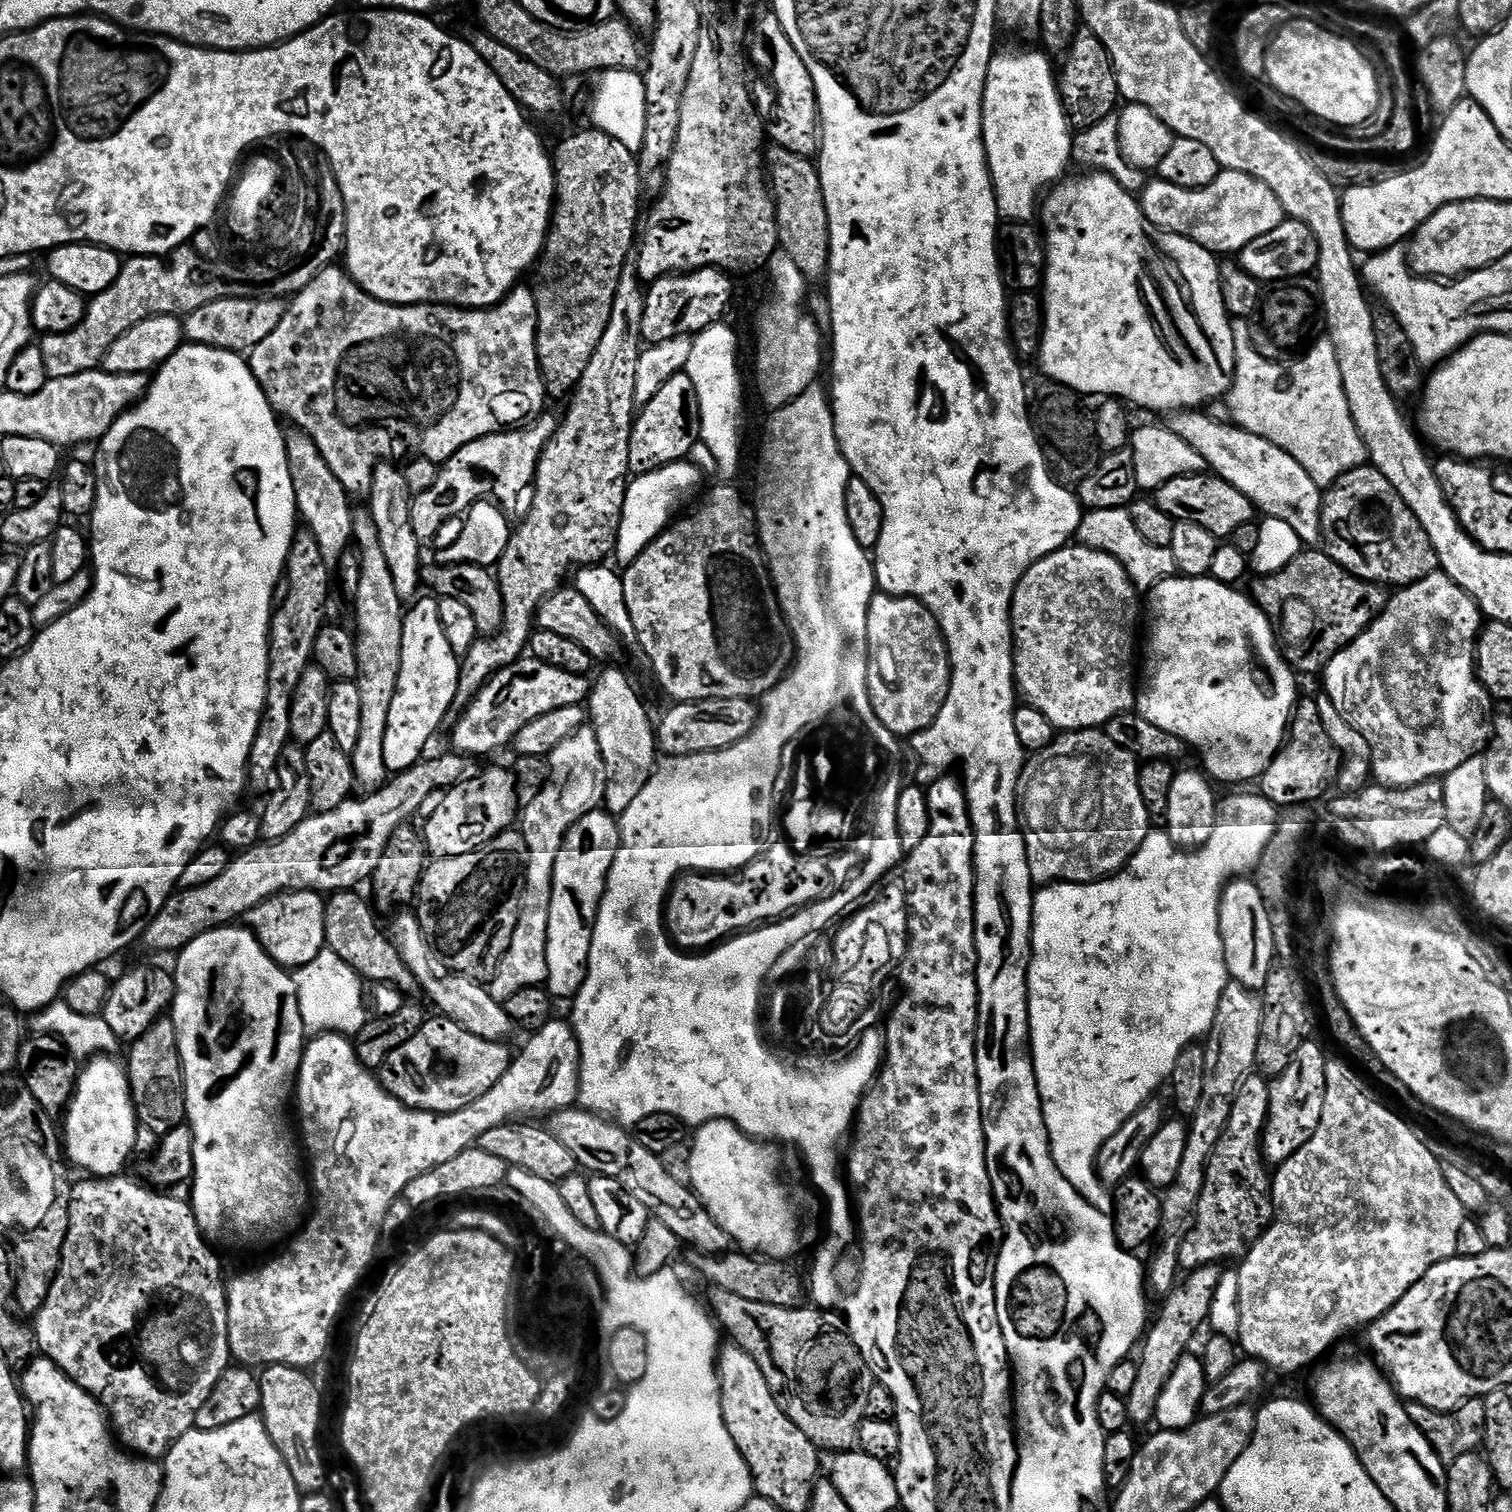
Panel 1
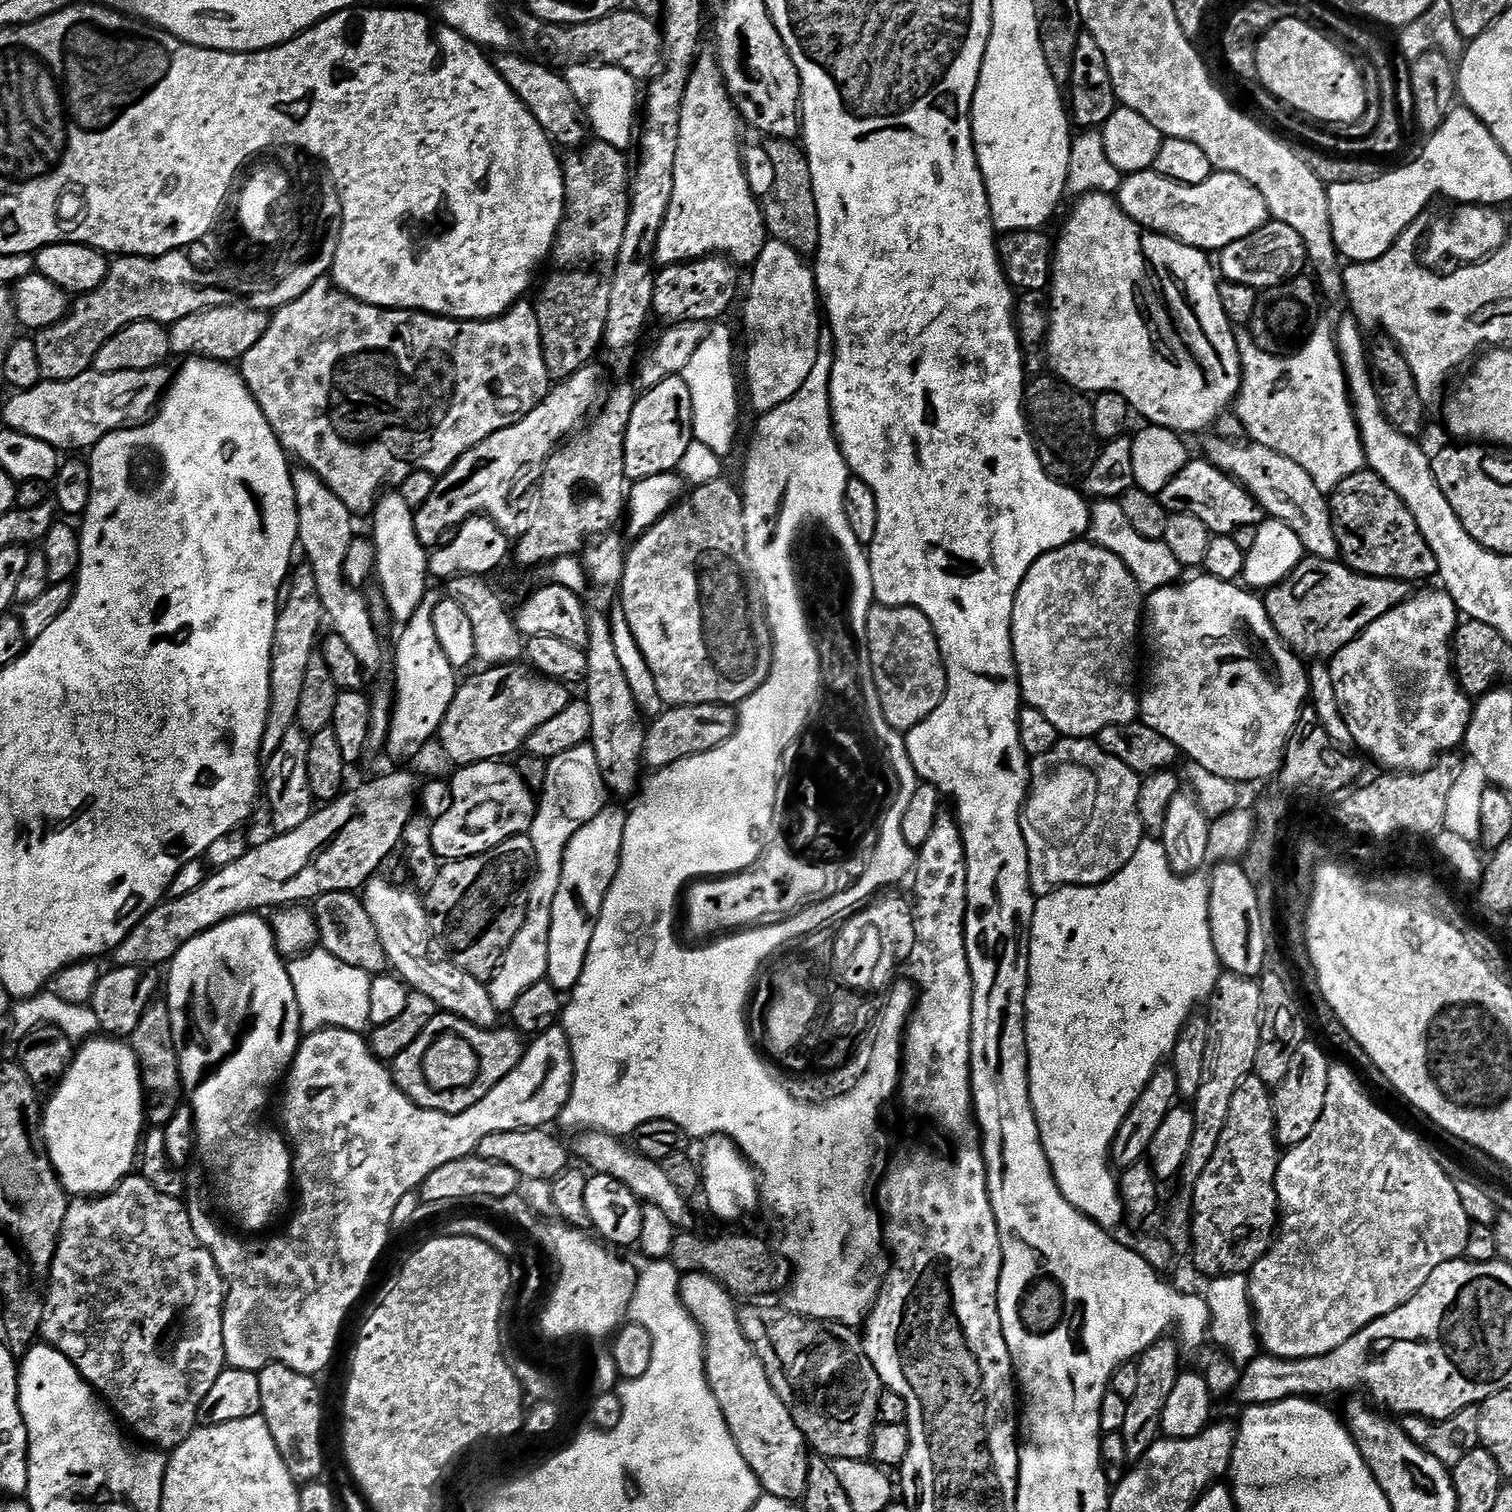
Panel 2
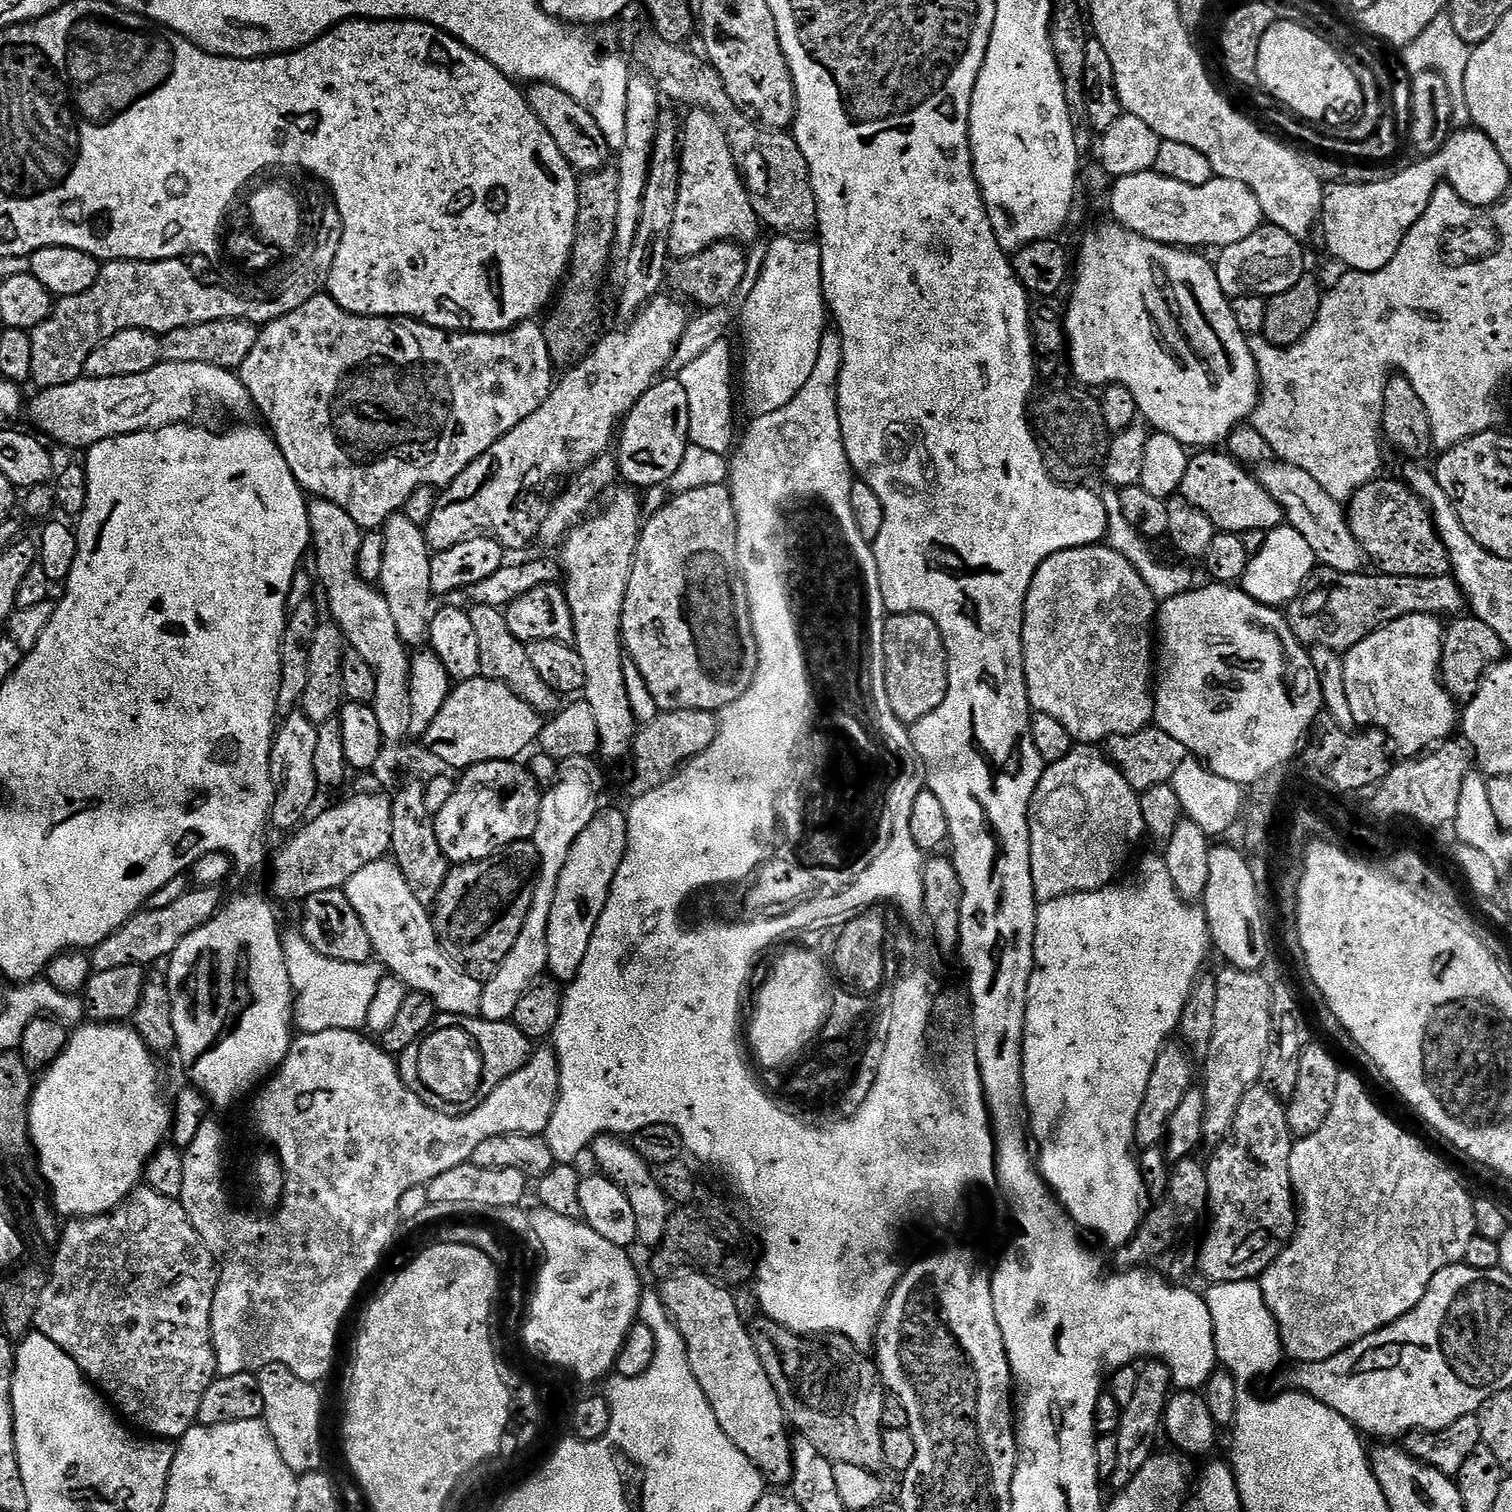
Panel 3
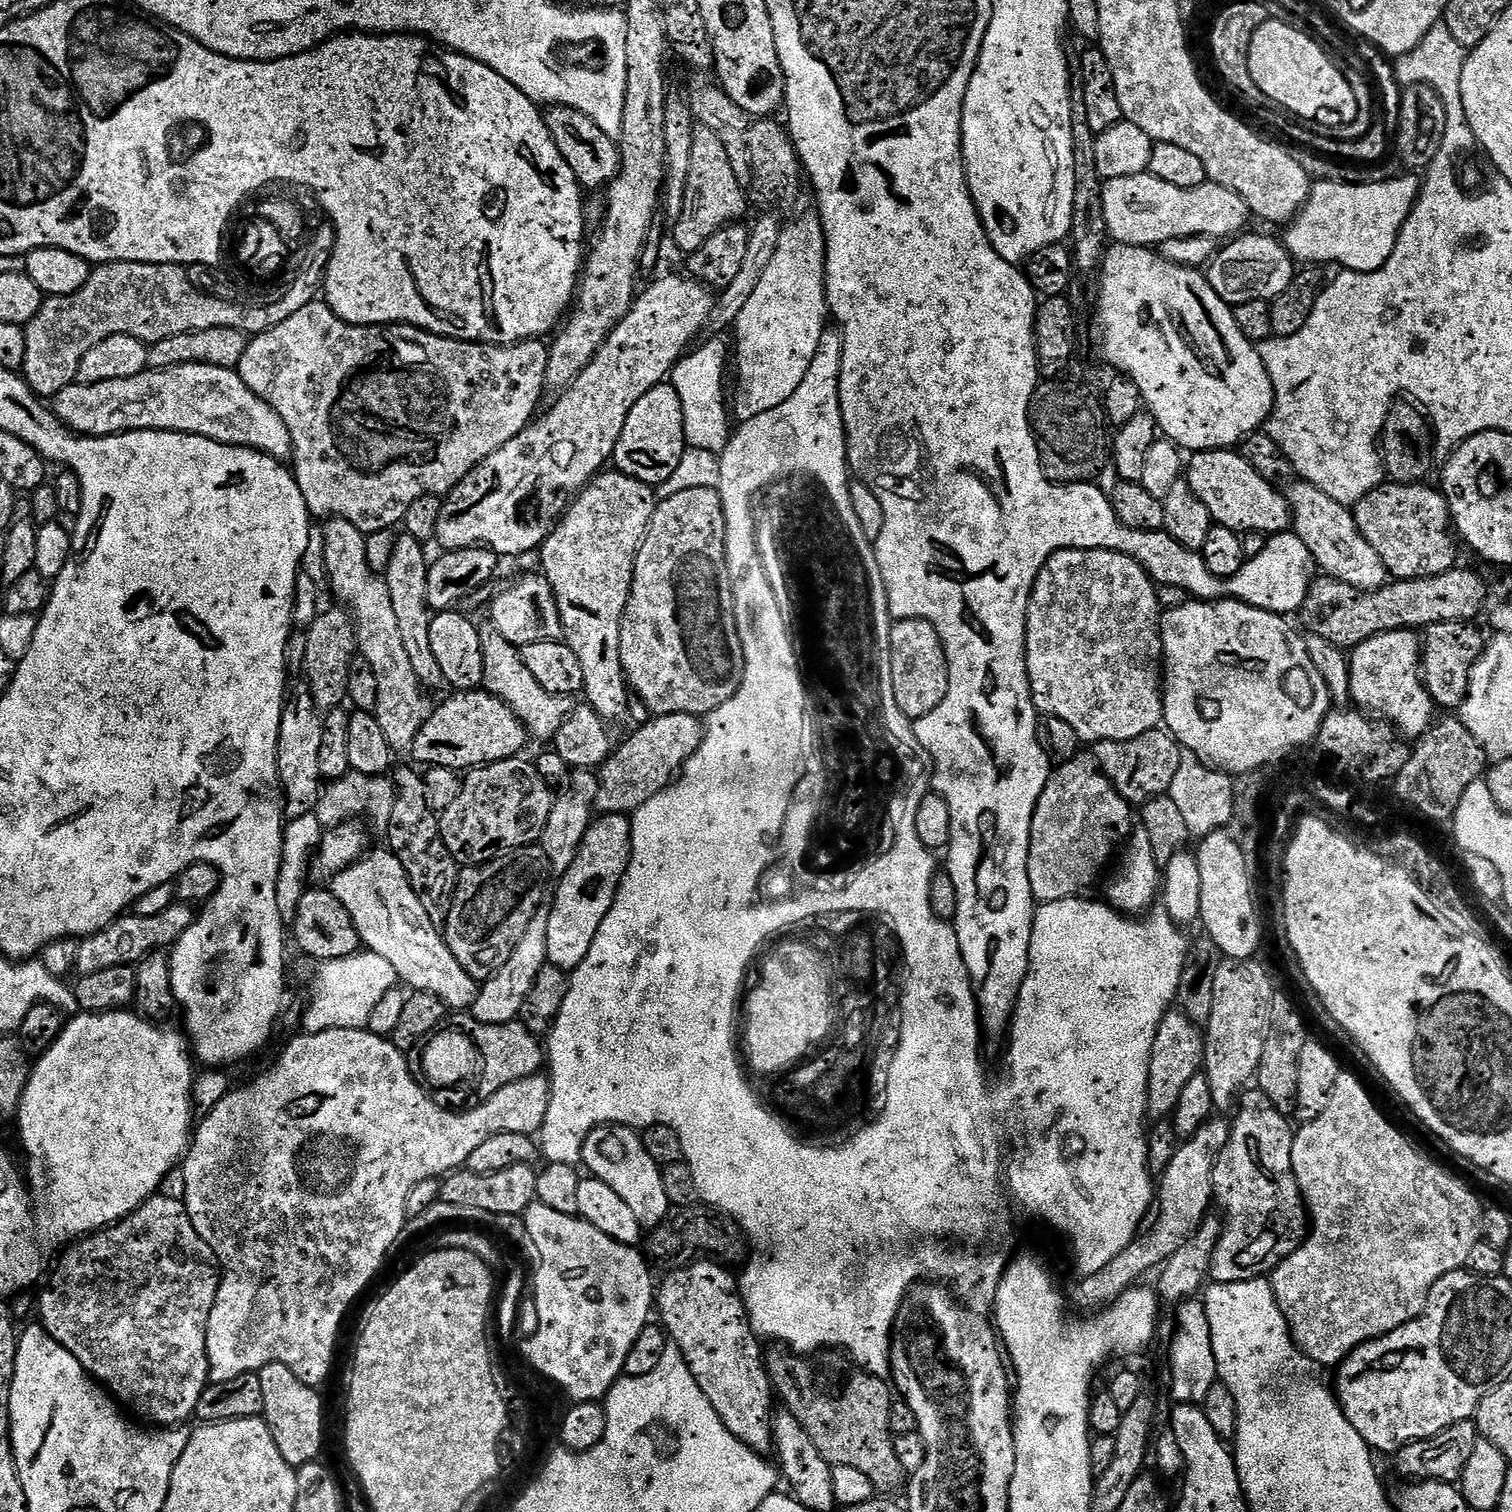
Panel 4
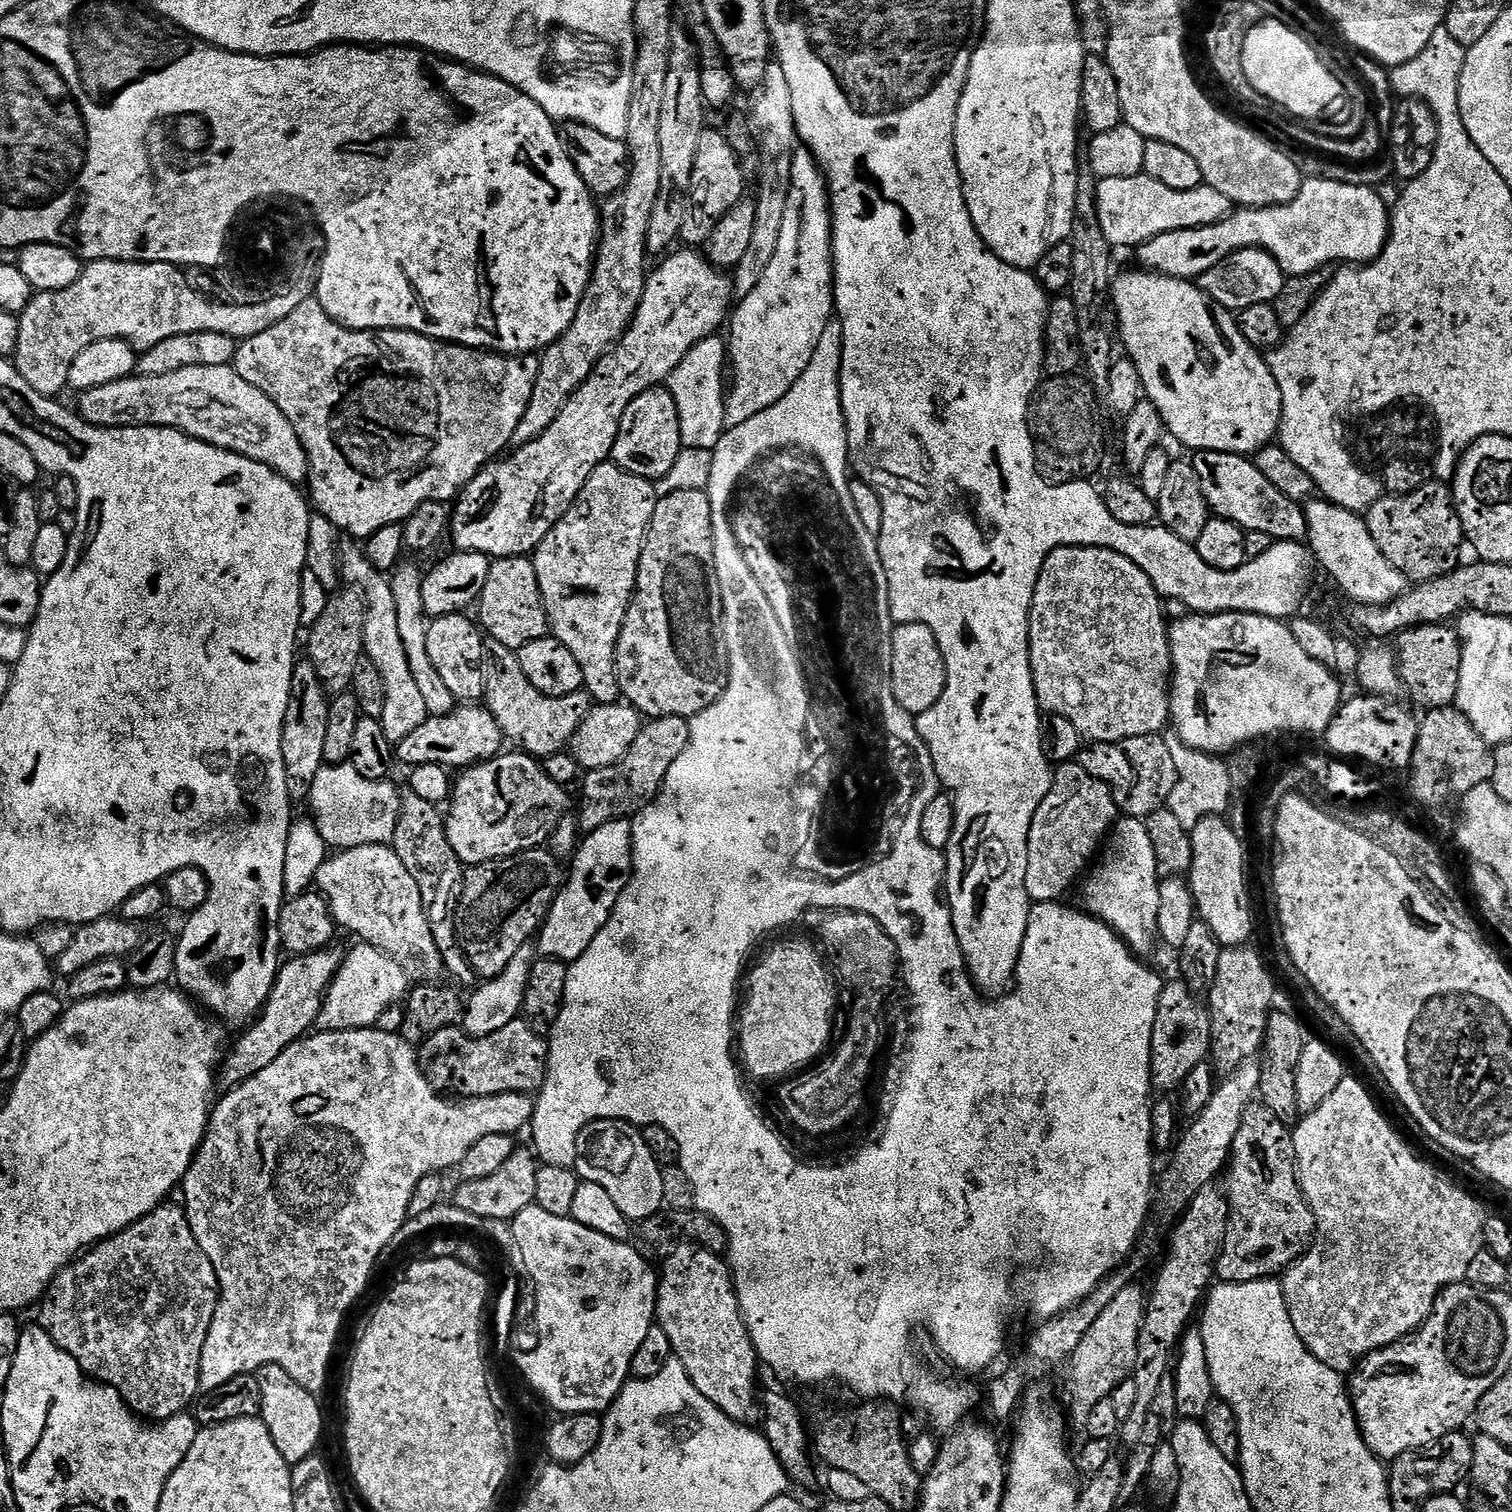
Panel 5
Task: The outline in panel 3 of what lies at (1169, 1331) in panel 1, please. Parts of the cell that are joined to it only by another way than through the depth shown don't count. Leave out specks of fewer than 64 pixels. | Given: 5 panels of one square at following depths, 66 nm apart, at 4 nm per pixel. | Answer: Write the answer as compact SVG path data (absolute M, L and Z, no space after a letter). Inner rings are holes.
M1148 1362L1140 1368L1138 1374L1138 1387L1134 1390L1134 1398L1123 1404L1124 1413L1120 1425L1114 1435L1118 1438L1118 1467L1114 1470L1110 1481L1113 1489L1119 1490L1130 1486L1134 1474L1150 1462L1150 1458L1157 1455L1156 1443L1162 1440L1162 1425L1164 1411L1168 1408L1168 1401L1173 1395L1172 1372L1163 1362Z

